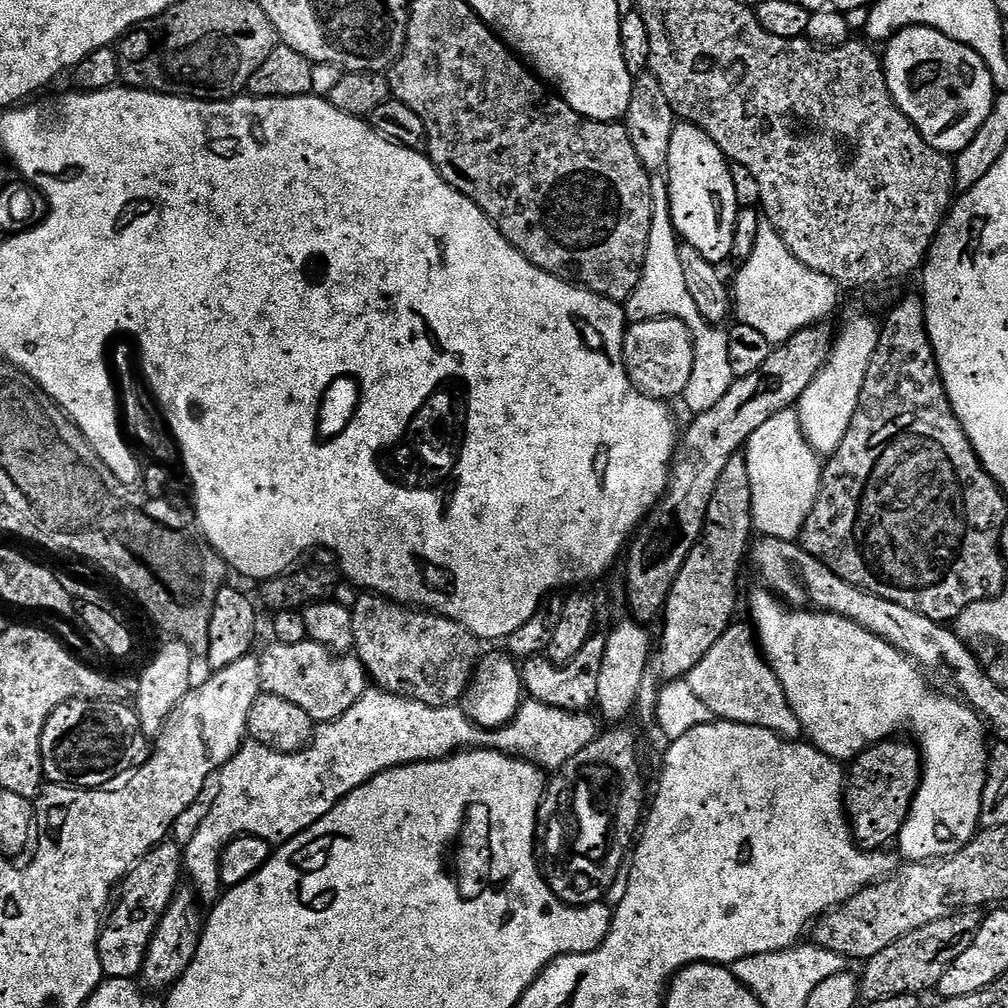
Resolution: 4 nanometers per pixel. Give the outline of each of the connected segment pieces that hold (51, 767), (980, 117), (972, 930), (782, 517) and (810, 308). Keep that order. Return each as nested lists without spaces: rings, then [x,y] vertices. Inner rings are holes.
[[[79,699],[66,701],[50,714],[40,749],[44,775],[51,783],[103,788],[148,761],[150,740],[144,735],[135,711],[124,702]]]
[[[907,28],[902,30],[891,40],[887,41],[883,49],[884,73],[890,94],[894,102],[910,118],[910,122],[926,138],[928,145],[934,150],[945,154],[955,154],[970,146],[974,134],[986,122],[986,118],[992,113],[992,105],[995,104],[998,91],[992,84],[991,72],[983,58],[973,48],[967,48],[951,40],[946,34],[942,34],[933,28]]]
[[[976,910],[955,912],[898,938],[894,946],[886,946],[882,954],[874,954],[863,965],[864,973],[858,976],[861,997],[871,1002],[878,998],[894,998],[894,994],[924,994],[927,988],[935,989],[958,954],[963,954],[970,942],[978,938],[981,919],[981,913]]]
[[[792,410],[774,414],[770,422],[754,430],[742,455],[746,470],[750,470],[753,529],[760,536],[796,540],[810,510],[814,510],[822,471],[821,457],[808,445],[799,415]]]
[[[761,219],[754,254],[739,265],[740,273],[734,284],[734,316],[739,323],[759,330],[774,346],[785,344],[798,330],[811,328],[823,321],[836,308],[838,285],[810,270],[782,242],[778,230],[768,219]]]

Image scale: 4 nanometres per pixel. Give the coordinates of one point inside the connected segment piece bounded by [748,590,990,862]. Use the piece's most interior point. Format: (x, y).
(850, 689)

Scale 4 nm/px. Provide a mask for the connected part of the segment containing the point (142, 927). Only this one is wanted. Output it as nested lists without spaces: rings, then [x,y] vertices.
[[[164,840],[151,849],[125,877],[120,891],[122,898],[109,920],[103,925],[99,938],[99,960],[107,979],[135,979],[144,966],[145,954],[161,918],[179,891],[183,871],[181,845]]]

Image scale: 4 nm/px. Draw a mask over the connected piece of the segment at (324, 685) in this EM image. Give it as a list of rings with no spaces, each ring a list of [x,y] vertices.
[[[310,639],[293,644],[269,644],[265,652],[259,653],[261,693],[274,694],[278,698],[286,698],[286,702],[294,702],[294,706],[306,710],[317,725],[342,718],[342,714],[363,698],[370,687],[368,672],[355,654],[334,653]]]

